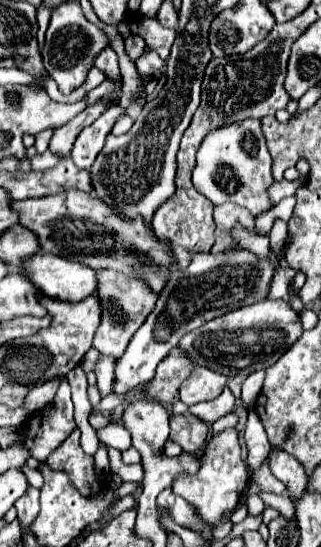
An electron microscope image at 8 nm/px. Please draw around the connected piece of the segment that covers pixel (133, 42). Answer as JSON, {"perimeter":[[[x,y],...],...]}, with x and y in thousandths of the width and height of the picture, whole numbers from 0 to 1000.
{"perimeter":[[[427,62],[389,66],[389,88],[402,91],[408,110],[427,110],[445,99],[445,84],[452,84],[452,77],[445,77],[439,66],[427,66]]]}

